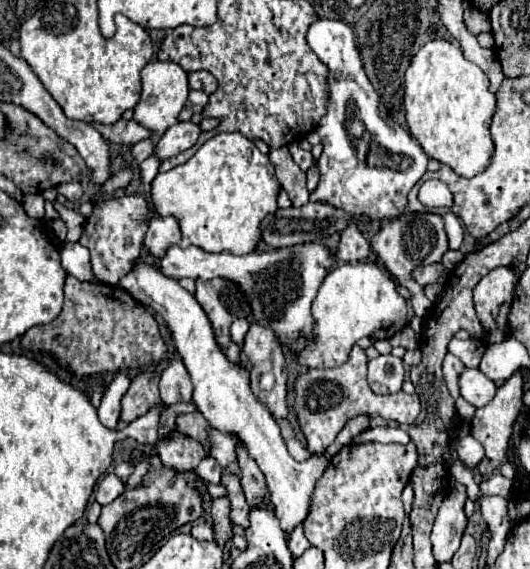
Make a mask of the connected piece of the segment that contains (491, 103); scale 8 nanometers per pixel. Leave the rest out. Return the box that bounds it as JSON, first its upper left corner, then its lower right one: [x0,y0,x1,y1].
[403,39,495,179]

